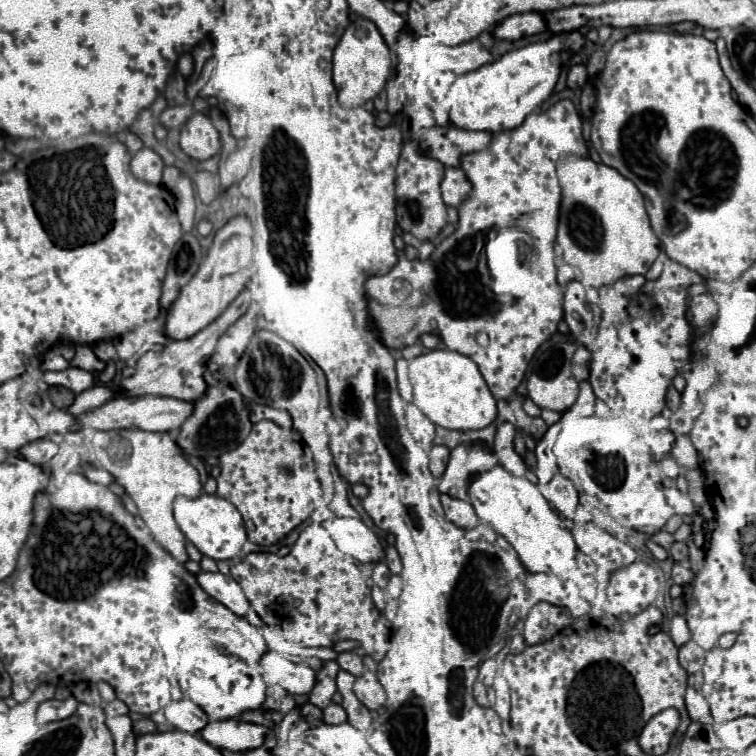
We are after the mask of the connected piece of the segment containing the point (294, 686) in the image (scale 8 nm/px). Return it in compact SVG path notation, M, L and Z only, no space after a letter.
M267 650L259 664L271 672L271 682L287 688L289 694L309 694L317 682L317 672L313 668L285 660L273 650Z

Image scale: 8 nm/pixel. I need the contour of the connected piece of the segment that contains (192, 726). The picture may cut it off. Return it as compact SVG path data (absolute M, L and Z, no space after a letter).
M185 698L171 700L165 706L165 718L171 726L185 730L185 732L191 732L191 734L197 734L197 730L201 730L209 722L207 714L203 714L203 710L195 702L185 700Z

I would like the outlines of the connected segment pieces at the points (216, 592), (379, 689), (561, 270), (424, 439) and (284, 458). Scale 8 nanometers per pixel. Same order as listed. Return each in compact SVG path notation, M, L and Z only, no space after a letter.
M199 572L195 578L197 578L199 586L207 594L211 594L211 598L225 604L237 616L245 616L245 612L249 610L249 602L245 598L241 586L231 576L221 574L221 572Z
M365 672L361 676L357 676L355 684L353 684L353 692L355 696L369 708L369 710L377 710L379 706L385 704L387 694L383 690L383 686L379 684L375 672Z
M559 260L557 262L557 280L559 280L559 284L567 284L569 280L573 280L573 278L577 278L575 276L575 270L569 266L569 264L565 264L563 260Z
M407 404L405 418L407 418L407 426L409 426L409 432L413 434L415 442L423 450L431 450L433 438L435 438L435 424L413 404Z
M261 420L253 426L247 440L237 446L235 450L229 450L221 456L221 474L217 478L217 496L229 500L243 516L247 540L259 546L271 546L281 536L291 532L295 526L299 526L303 520L309 518L309 514L323 504L323 490L319 484L319 478L315 474L315 466L305 462L303 442L299 432L285 430L277 426L275 422Z

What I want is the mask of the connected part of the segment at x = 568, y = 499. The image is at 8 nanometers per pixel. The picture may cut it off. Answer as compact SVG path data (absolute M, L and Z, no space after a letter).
M557 474L545 486L545 496L559 510L575 510L579 492L577 492L577 488L573 486L573 482L569 478L565 478L563 474Z

